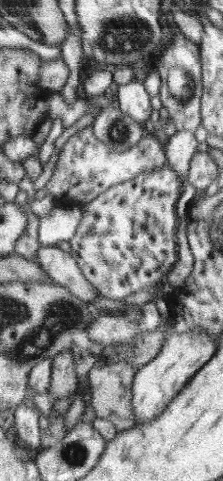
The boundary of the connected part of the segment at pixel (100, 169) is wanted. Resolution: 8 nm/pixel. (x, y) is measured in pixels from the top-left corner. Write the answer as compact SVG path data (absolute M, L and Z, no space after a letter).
M92 124L72 135L61 148L56 171L45 188L55 198L70 198L81 205L86 205L96 200L109 188L125 183L143 172L164 167L166 162L165 147L156 136L148 133L136 146L124 152L116 152L109 147L109 144L97 137Z

